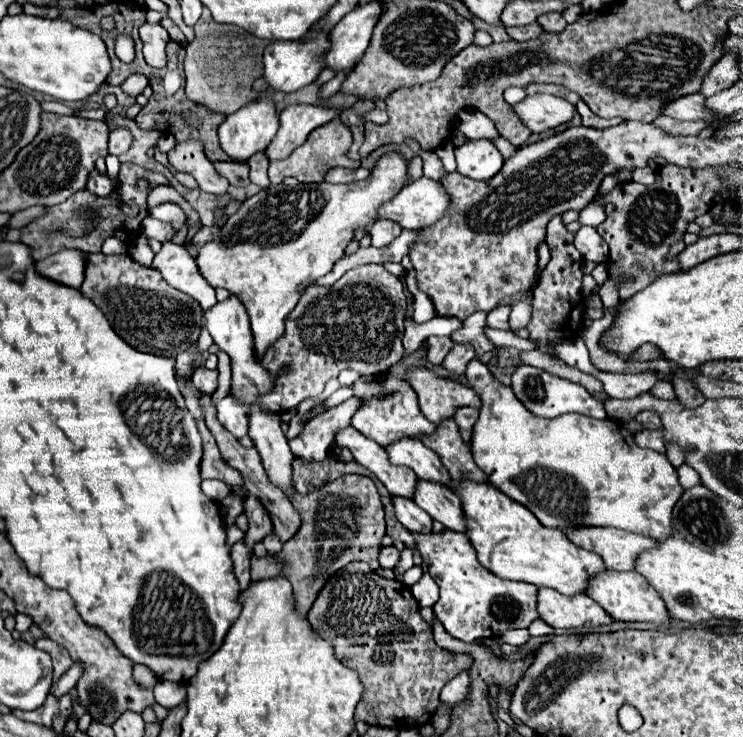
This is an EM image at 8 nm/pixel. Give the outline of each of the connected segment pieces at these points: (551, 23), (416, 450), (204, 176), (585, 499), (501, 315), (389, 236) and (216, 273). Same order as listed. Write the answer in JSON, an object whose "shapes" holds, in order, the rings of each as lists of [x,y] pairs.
{"shapes":[[[[549,12],[549,14],[543,14],[537,18],[539,26],[543,28],[543,32],[551,32],[551,34],[561,34],[567,26],[565,18],[559,14],[559,12]]],[[[397,440],[387,448],[387,454],[391,456],[393,464],[401,464],[411,468],[419,480],[431,480],[441,482],[443,486],[455,490],[455,484],[447,472],[447,468],[441,464],[441,458],[427,448],[421,440]]],[[[197,140],[177,142],[175,148],[167,152],[167,158],[177,172],[191,174],[199,182],[199,188],[205,192],[225,194],[229,188],[229,182],[213,170],[213,164],[205,156],[203,144]]],[[[477,358],[467,366],[465,376],[469,386],[483,400],[471,440],[475,464],[487,474],[495,488],[529,508],[543,526],[561,532],[581,526],[613,526],[655,540],[667,540],[673,534],[673,508],[685,490],[665,454],[639,448],[633,434],[611,418],[591,420],[589,416],[567,414],[555,420],[539,420],[539,416],[531,416],[531,412],[519,404],[511,388],[497,382],[489,368]]],[[[501,306],[495,308],[487,314],[487,326],[489,328],[497,328],[497,330],[509,330],[509,315],[511,308],[509,306]]],[[[383,220],[383,222],[375,222],[371,228],[371,240],[373,240],[373,246],[381,248],[387,246],[391,240],[395,240],[401,233],[401,228],[397,224],[391,224],[389,220]]],[[[397,154],[383,156],[373,168],[373,174],[367,180],[361,180],[359,184],[343,184],[343,186],[341,184],[335,186],[327,182],[297,184],[297,186],[277,184],[247,198],[241,204],[241,208],[229,216],[225,228],[215,232],[215,238],[201,248],[195,260],[199,274],[211,286],[225,288],[243,302],[249,322],[253,324],[257,356],[263,356],[263,352],[283,334],[285,318],[297,306],[303,290],[313,280],[329,272],[335,260],[343,256],[345,246],[353,240],[353,230],[369,228],[375,222],[375,212],[379,204],[395,196],[405,184],[407,184],[407,162]]]]}

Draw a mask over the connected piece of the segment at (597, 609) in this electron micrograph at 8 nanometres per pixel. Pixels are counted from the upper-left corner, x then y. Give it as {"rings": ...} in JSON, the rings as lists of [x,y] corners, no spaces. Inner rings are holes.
{"rings":[[[539,588],[539,618],[555,630],[569,630],[589,624],[593,628],[611,624],[613,618],[587,594],[563,596],[549,588]]]}

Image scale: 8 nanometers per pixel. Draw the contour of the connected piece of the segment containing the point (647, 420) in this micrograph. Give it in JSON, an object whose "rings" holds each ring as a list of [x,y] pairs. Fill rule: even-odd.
{"rings":[[[643,410],[643,412],[639,412],[639,414],[635,416],[635,420],[637,420],[641,426],[649,428],[649,430],[659,430],[659,428],[663,428],[659,414],[657,414],[657,412],[651,412],[651,410]]]}

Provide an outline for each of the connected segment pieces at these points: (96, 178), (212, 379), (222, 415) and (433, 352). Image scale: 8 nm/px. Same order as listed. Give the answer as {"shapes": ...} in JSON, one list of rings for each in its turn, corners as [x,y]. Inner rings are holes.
{"shapes":[[[[93,168],[93,170],[89,172],[87,190],[91,190],[91,192],[97,194],[97,196],[109,196],[109,192],[113,190],[113,180],[111,180],[107,174],[103,174],[103,172],[99,172],[97,168]]],[[[199,366],[193,374],[193,384],[197,390],[213,394],[217,390],[217,370],[207,370],[205,366]]],[[[233,396],[217,402],[217,416],[233,436],[243,438],[247,434],[247,408],[243,408],[243,404],[239,404]]],[[[431,336],[429,340],[429,352],[427,352],[427,360],[433,364],[433,366],[439,366],[447,352],[453,348],[453,342],[449,338],[439,338],[439,336]]]]}

